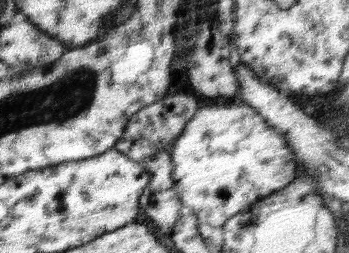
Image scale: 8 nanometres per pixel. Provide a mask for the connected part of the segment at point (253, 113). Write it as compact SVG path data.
M239 103L241 105L201 107L187 121L182 134L171 145L174 190L178 192L182 206L193 211L198 223L207 223L211 227L224 225L229 217L235 216L247 205L253 205L255 201L285 189L299 174L294 153L282 133L270 126L254 107Z

